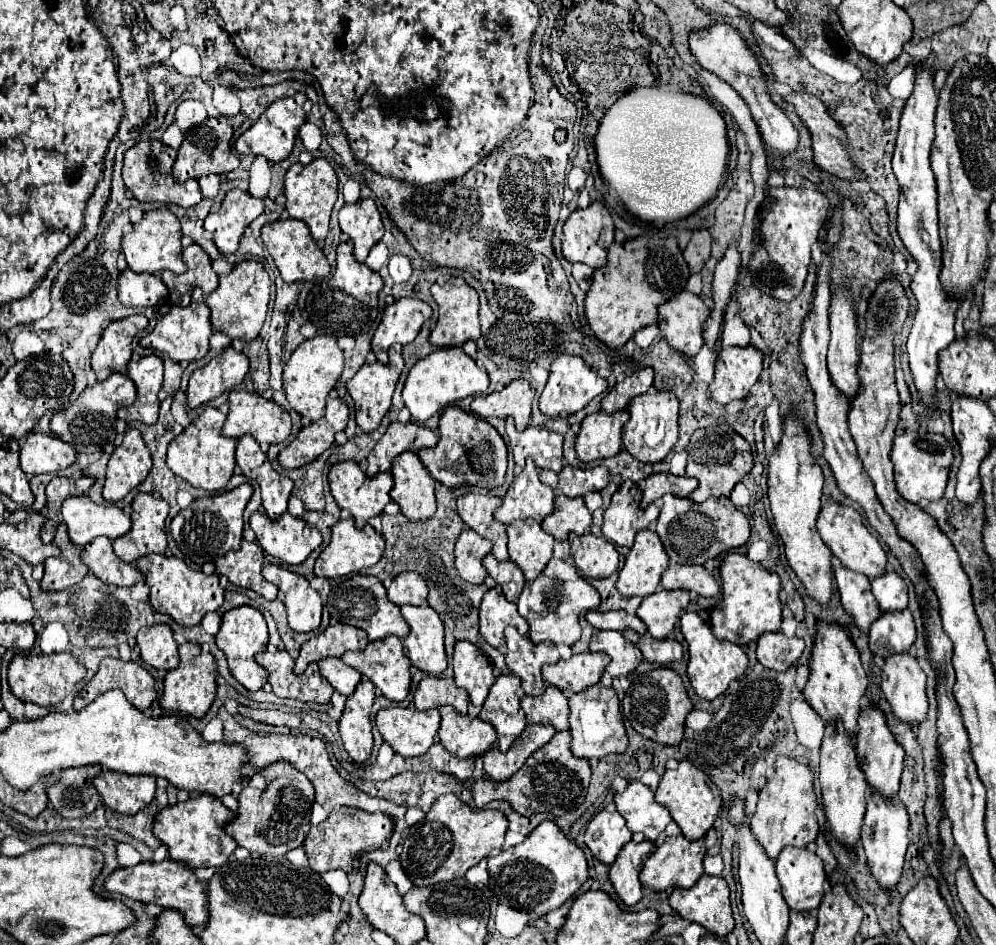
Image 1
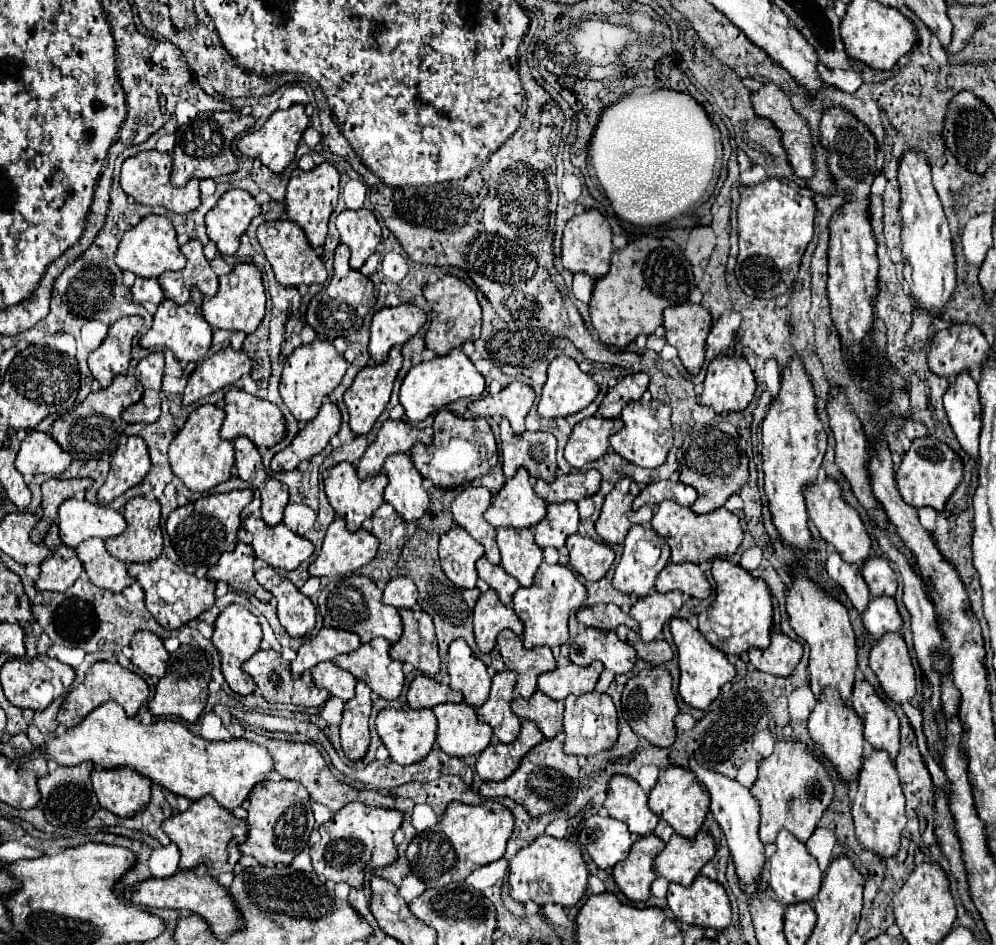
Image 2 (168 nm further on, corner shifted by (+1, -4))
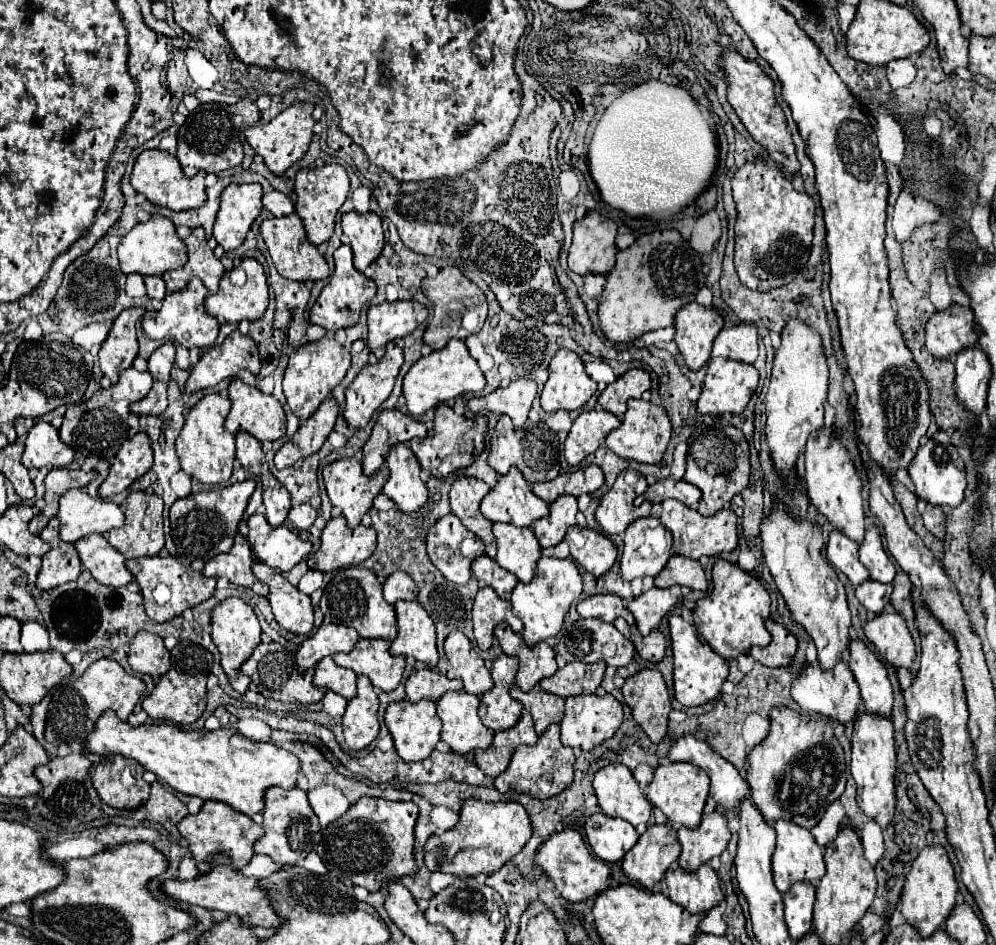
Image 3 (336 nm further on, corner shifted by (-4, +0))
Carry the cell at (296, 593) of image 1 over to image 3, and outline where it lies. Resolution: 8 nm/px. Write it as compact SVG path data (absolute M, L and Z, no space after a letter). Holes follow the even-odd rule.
M253 563L253 575L269 587L269 603L275 621L291 633L307 635L313 629L313 605L309 595L293 587L281 573L273 573L265 563Z

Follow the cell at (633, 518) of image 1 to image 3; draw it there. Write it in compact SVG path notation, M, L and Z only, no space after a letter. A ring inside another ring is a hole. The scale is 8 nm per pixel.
M623 475L617 477L615 485L603 495L595 519L603 527L605 533L609 535L619 535L627 529L627 525L639 517L649 517L651 515L651 503L645 501L639 507L633 505L633 499L637 497L637 491L633 485L625 483Z

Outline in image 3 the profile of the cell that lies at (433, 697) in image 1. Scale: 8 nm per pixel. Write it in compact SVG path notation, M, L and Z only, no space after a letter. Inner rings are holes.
M421 669L409 675L405 683L405 693L411 701L421 701L421 699L431 699L437 701L443 693L447 691L459 691L463 683L459 679L447 679L445 675L431 671L431 669Z

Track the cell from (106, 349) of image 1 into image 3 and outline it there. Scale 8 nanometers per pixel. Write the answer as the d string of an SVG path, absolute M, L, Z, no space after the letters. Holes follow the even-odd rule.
M131 307L119 313L113 321L113 327L99 349L99 363L103 375L111 379L111 383L119 381L121 371L131 367L133 359L137 357L137 337L135 337L135 323L145 313L141 307Z

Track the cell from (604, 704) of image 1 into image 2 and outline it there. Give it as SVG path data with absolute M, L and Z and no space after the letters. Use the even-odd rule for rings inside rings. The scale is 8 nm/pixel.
M584 693L580 697L566 697L564 699L566 711L564 711L564 733L566 733L566 741L564 741L564 751L568 755L598 755L602 751L612 749L612 745L618 741L618 713L616 707L612 703L612 697L608 693Z

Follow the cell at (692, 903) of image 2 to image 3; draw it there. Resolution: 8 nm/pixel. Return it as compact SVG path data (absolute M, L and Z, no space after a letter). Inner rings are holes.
M707 863L691 873L679 867L669 869L665 881L669 887L669 899L689 913L705 913L725 899L719 877Z

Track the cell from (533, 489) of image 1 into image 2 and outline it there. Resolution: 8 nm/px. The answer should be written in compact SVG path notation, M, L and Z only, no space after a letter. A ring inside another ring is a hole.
M526 469L504 483L492 505L484 513L484 519L498 527L534 527L546 517L546 501L536 497L530 475Z

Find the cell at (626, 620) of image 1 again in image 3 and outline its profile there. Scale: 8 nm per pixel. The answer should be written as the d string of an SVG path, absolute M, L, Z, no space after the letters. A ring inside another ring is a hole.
M593 595L577 603L581 617L595 617L605 623L613 623L617 617L623 617L629 625L635 625L633 615L627 611L623 601L617 595Z

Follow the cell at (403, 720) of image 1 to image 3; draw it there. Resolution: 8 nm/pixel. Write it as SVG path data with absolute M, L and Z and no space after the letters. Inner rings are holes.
M403 699L403 701L391 703L387 707L387 713L385 713L385 725L393 735L395 749L399 753L399 757L403 761L407 761L407 763L427 759L433 753L433 749L435 749L435 745L439 741L439 733L441 733L441 721L439 721L439 717L435 713L435 703L433 701L411 703L409 699Z

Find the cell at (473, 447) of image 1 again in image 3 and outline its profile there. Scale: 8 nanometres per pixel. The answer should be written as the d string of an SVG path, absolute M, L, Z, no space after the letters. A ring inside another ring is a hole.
M439 405L433 419L433 435L425 439L411 439L411 451L415 453L421 469L429 471L433 477L447 477L453 471L469 467L475 457L485 447L485 433L487 433L487 417L463 417L455 415L455 411L449 405Z

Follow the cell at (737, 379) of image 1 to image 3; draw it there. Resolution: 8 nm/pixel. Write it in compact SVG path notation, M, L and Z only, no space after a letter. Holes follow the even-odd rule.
M723 357L711 359L707 365L707 377L703 383L703 391L701 391L701 397L695 407L701 415L707 415L707 413L715 415L715 417L721 417L723 413L739 415L745 411L751 395L757 389L757 383L759 383L759 373L753 365L733 361L733 359L723 359Z

